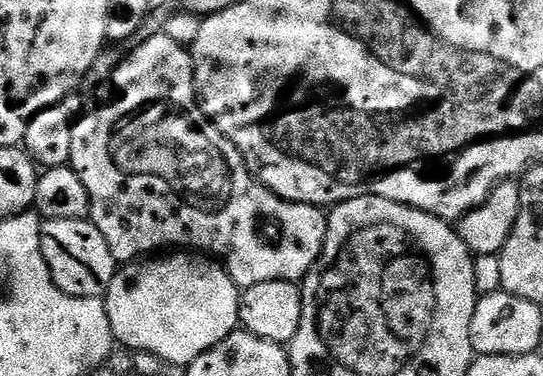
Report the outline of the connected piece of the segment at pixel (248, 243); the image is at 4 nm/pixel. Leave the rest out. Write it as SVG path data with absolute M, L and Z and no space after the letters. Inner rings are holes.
M168 32L156 35L155 39L148 40L138 50L126 56L122 65L113 73L111 80L113 98L103 102L98 109L91 110L86 117L76 118L73 125L68 166L76 171L79 179L83 179L83 187L87 187L89 217L93 225L99 227L99 235L103 235L103 239L107 239L107 247L111 247L111 255L118 263L133 263L138 259L160 254L162 251L196 251L198 254L216 259L224 265L225 270L231 275L231 279L237 284L237 288L242 291L255 287L255 283L267 283L268 281L300 282L311 271L311 267L317 262L323 251L327 223L329 222L326 210L307 203L284 201L253 176L251 170L245 166L245 160L241 158L241 153L218 131L217 126L201 110L197 99L197 86L193 84L192 52L186 46L184 49L175 38L169 36ZM260 217L266 217L269 221L277 221L278 237L274 245L268 245L261 238Z

